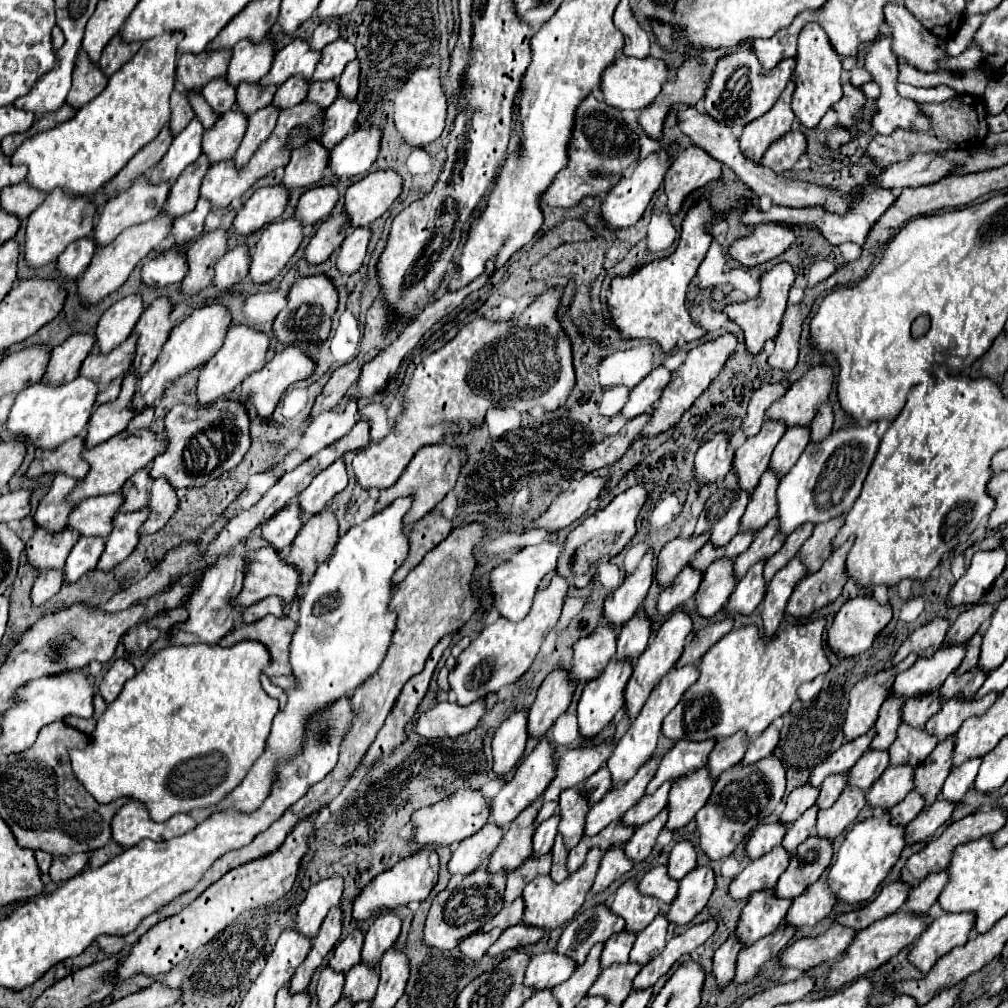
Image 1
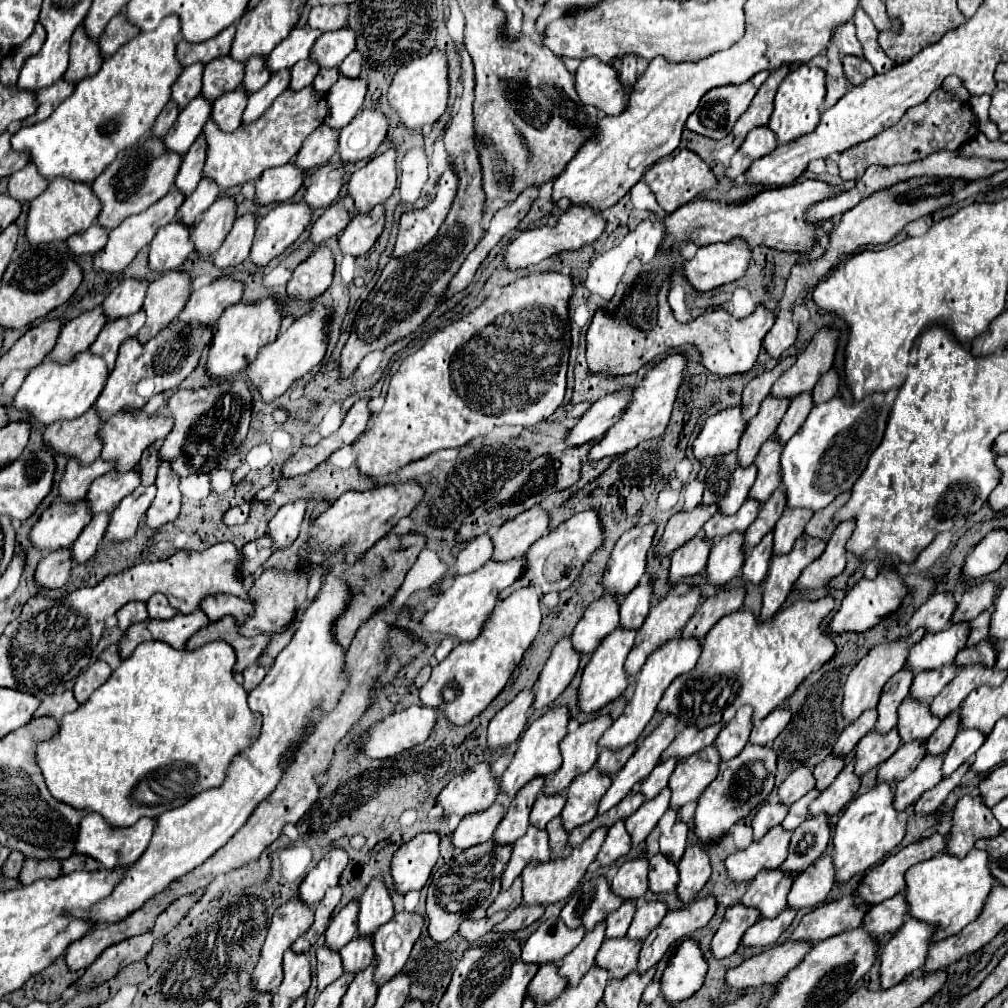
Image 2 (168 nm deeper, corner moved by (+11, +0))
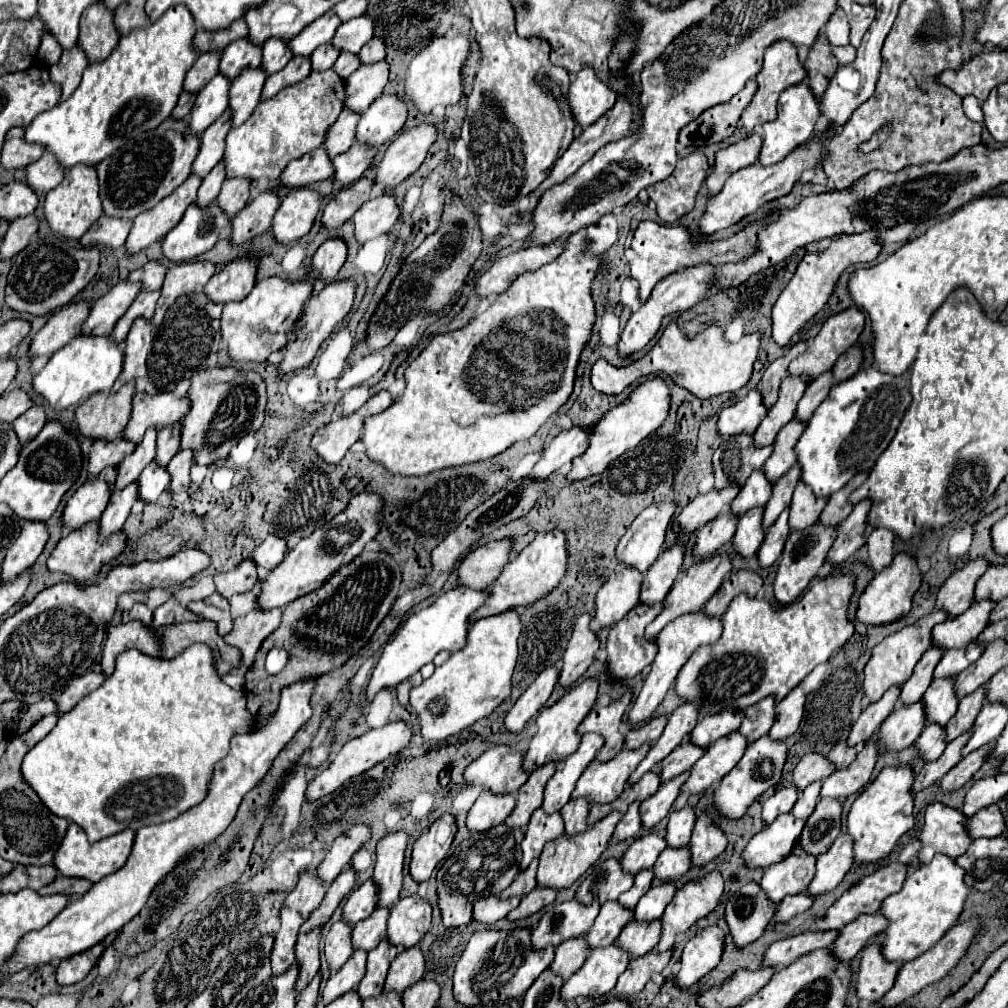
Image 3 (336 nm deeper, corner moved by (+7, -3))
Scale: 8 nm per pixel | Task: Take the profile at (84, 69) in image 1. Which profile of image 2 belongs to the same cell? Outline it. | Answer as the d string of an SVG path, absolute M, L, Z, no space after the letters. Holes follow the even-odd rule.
M81 24L73 32L71 58L69 58L69 68L65 72L65 80L81 82L83 78L99 72L101 64L103 64L103 56L101 56L101 50L97 48L97 40L89 38L89 34L85 32L85 26Z

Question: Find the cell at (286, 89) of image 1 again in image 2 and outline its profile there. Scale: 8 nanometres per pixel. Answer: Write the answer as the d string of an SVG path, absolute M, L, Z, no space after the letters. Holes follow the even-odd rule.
M309 58L301 60L301 64L295 64L291 68L291 84L289 84L289 88L291 90L301 90L301 88L309 86L315 80L317 72L319 72L319 64L315 60L309 60Z

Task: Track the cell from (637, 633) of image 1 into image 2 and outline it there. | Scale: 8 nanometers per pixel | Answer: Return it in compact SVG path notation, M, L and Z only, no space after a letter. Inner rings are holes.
M645 578L643 582L637 584L637 588L633 588L633 592L629 592L623 598L623 602L621 602L621 626L641 628L641 624L649 612L651 598L653 598L653 580Z

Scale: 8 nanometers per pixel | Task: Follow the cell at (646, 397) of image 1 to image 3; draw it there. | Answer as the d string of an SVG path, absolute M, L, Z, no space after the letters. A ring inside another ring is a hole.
M573 425L567 431L561 431L553 443L543 451L539 463L529 473L531 479L547 479L551 473L555 473L561 465L567 461L573 461L577 455L581 455L589 447L589 431L591 427Z

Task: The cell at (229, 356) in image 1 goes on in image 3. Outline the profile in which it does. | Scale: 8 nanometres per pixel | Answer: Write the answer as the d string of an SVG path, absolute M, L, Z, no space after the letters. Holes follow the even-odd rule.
M269 277L259 281L243 301L227 303L221 315L221 335L229 357L233 361L267 361L271 353L279 351L291 339L291 329L311 297L311 289L307 281L289 283L279 277Z

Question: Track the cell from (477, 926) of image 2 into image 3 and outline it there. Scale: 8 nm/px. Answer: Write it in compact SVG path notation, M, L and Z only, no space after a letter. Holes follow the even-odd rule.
M481 897L473 907L473 921L493 925L499 919L505 919L509 911L513 911L519 905L519 899L497 899L497 897Z

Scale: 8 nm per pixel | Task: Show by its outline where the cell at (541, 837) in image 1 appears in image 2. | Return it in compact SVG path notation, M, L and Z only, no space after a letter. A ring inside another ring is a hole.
M537 796L533 810L531 810L531 824L535 828L545 828L545 824L561 814L565 806L565 796Z

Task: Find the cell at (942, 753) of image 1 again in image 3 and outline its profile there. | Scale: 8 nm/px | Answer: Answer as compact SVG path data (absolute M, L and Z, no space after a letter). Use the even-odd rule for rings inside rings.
M985 687L973 691L973 695L967 695L965 699L959 701L959 709L957 713L949 719L949 723L945 725L945 733L947 733L947 743L957 739L959 735L967 733L969 727L973 727L975 717L983 705L983 695L985 695Z

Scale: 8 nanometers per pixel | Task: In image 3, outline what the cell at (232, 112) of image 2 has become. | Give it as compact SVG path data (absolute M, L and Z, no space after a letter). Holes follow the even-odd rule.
M249 69L241 73L229 89L229 111L231 111L231 123L233 127L243 125L253 109L259 105L259 95L263 89L267 75L259 69Z

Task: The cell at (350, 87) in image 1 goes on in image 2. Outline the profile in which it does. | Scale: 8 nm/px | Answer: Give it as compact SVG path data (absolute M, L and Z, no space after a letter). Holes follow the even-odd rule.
M353 50L343 62L341 62L341 76L359 76L359 72L361 72L361 64L363 64L363 56L357 52L357 50Z

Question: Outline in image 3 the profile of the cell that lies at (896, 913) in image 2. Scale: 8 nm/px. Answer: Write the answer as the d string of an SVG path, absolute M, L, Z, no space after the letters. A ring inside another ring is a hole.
M881 913L861 915L857 921L845 925L833 945L833 953L841 961L851 961L871 939L881 935L889 927L889 919Z

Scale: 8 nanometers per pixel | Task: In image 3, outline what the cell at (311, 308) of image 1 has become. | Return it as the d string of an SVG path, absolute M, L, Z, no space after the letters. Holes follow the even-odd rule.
M329 239L315 251L311 265L309 265L309 273L313 277L321 277L327 283L331 283L335 281L345 259L347 259L345 243L341 239Z

